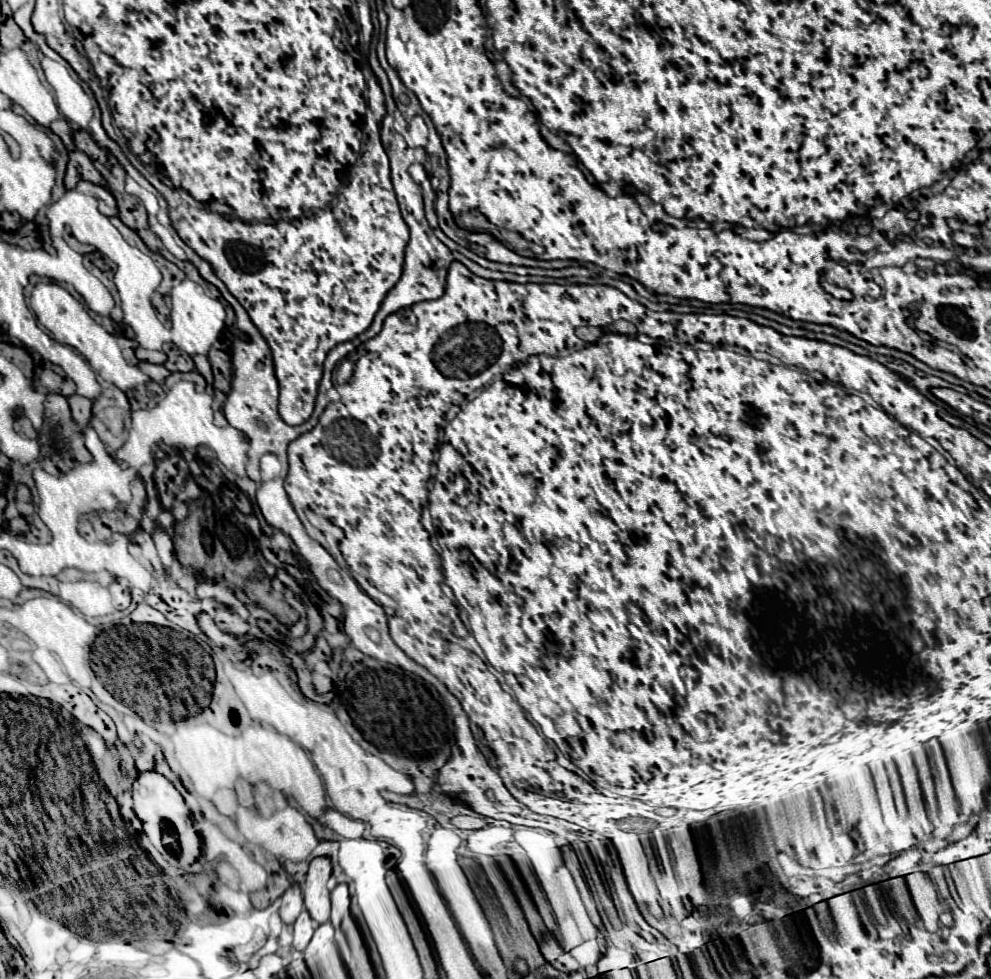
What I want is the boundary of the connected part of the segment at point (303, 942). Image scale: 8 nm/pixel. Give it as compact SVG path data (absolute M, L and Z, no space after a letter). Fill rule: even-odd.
M302 911L302 915L298 917L298 921L294 923L294 949L296 951L304 951L314 935L314 921L310 919L308 911Z

